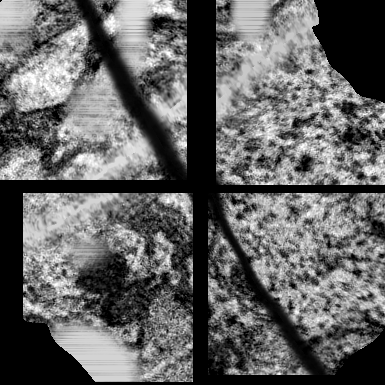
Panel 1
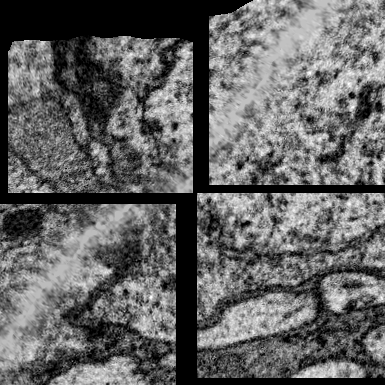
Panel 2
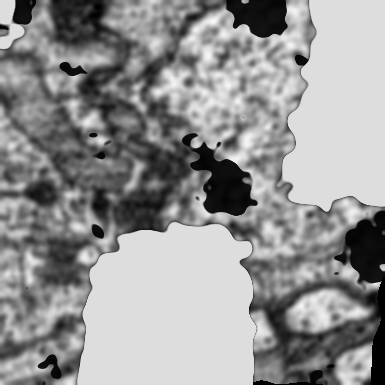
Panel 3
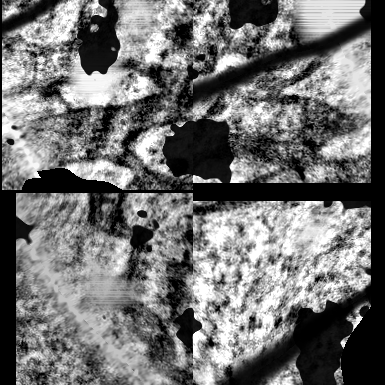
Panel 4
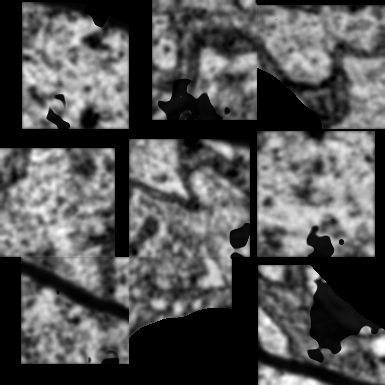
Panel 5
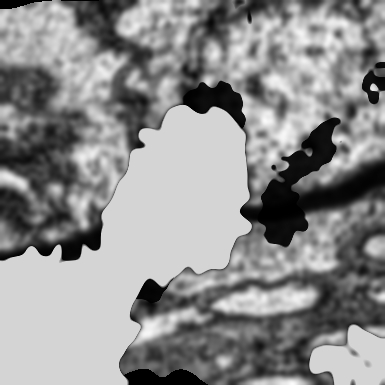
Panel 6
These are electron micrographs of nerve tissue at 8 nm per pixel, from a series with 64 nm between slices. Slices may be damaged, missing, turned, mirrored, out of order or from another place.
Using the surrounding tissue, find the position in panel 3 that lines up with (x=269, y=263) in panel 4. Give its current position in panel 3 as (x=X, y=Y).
(x=267, y=52)

